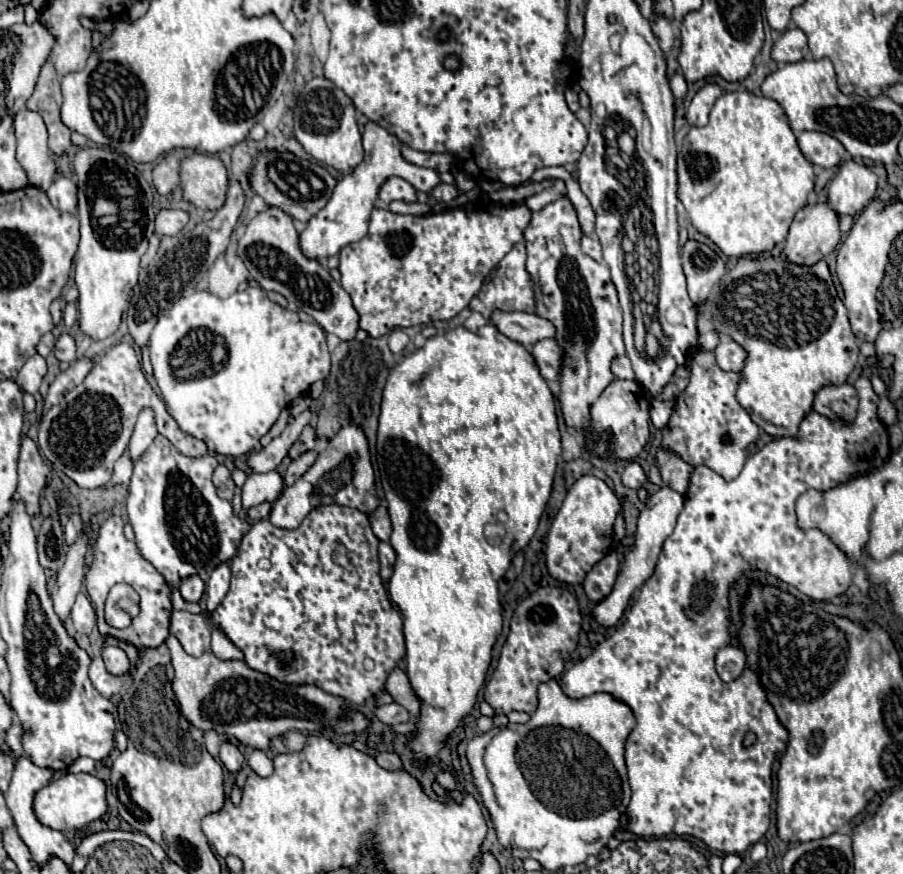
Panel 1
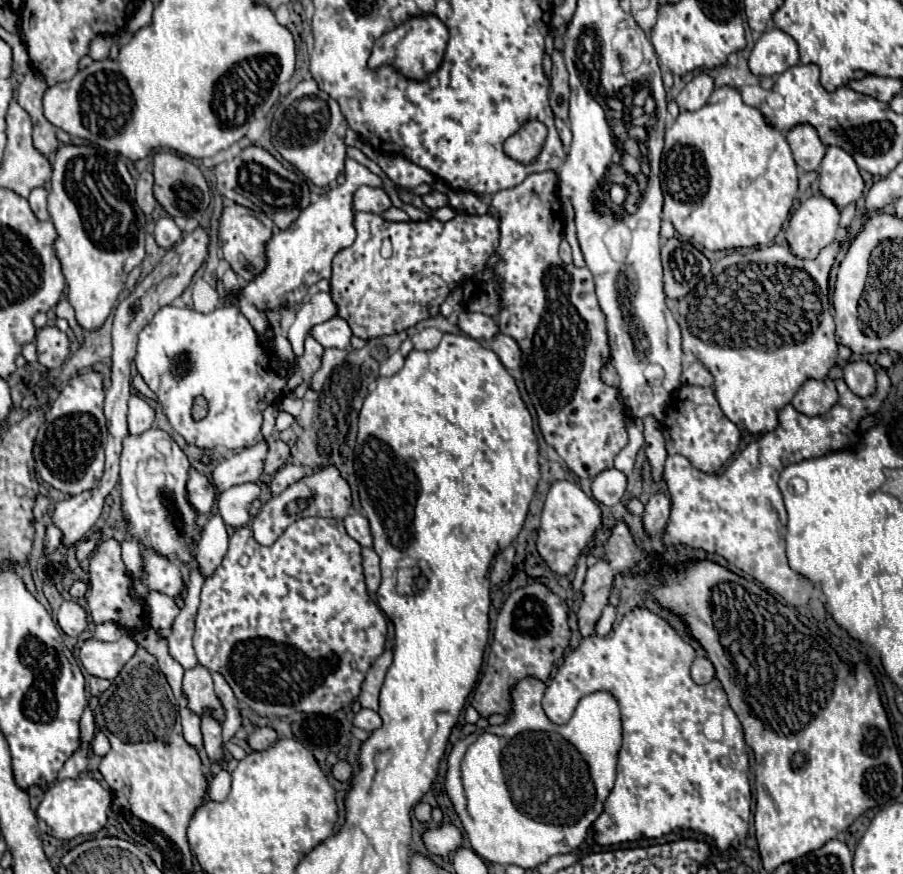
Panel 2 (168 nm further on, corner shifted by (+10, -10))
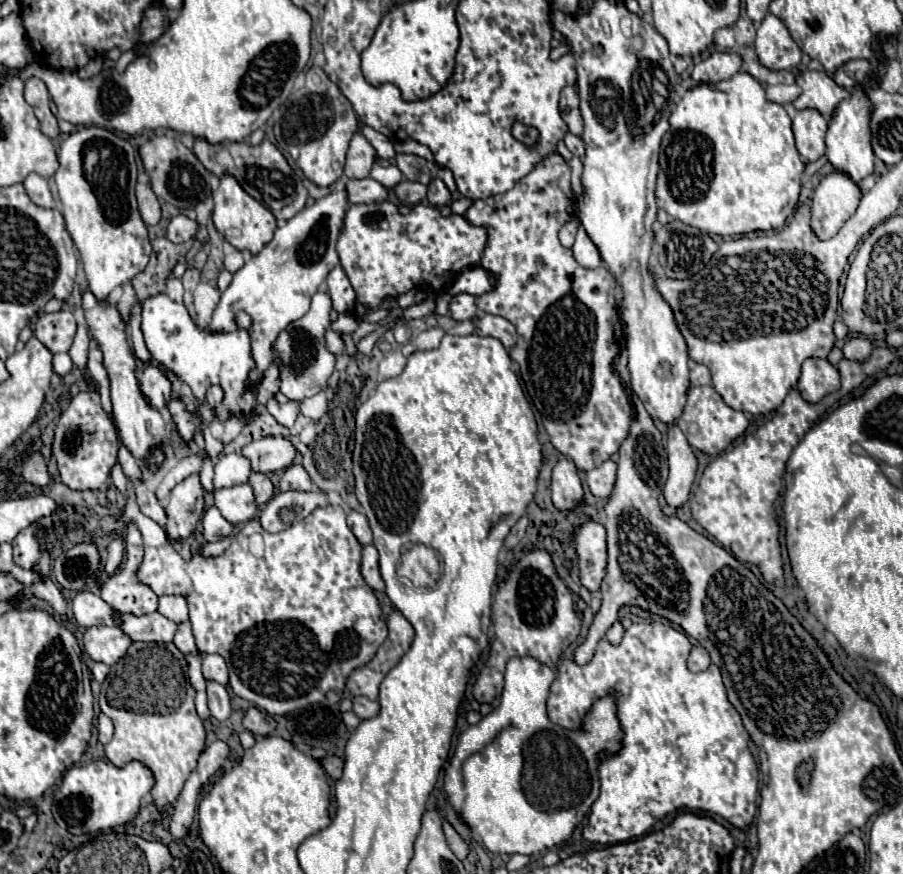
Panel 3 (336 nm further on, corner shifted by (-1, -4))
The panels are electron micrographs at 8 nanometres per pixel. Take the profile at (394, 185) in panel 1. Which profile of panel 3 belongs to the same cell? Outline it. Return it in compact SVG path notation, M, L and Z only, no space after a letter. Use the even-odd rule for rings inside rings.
M362 178L362 180L348 180L348 202L352 204L368 204L368 202L384 202L388 200L388 188L376 182L374 178Z

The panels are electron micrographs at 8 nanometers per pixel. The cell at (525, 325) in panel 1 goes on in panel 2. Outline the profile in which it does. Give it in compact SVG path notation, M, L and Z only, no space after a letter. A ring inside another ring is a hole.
M467 310L459 312L457 326L461 332L481 342L489 342L497 334L497 324L493 324L493 318L477 312L467 312Z

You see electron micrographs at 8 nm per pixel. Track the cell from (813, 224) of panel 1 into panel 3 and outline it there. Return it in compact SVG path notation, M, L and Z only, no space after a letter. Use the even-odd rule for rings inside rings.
M842 172L826 176L812 196L810 226L816 238L828 240L838 234L840 226L856 212L860 202L858 186Z

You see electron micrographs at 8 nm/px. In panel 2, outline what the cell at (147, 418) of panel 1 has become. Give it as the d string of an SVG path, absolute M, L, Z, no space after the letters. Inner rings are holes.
M131 394L129 398L129 432L137 434L137 432L145 432L151 428L155 420L155 410L139 396L139 394Z

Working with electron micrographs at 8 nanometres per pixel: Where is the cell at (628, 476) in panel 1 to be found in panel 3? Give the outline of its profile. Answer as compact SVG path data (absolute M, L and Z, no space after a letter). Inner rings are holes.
M606 460L602 466L586 472L586 482L594 496L608 498L612 494L612 486L616 484L616 462Z

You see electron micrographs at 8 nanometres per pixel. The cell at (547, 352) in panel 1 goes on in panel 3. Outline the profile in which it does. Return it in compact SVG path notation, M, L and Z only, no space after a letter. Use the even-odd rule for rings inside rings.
M484 314L474 320L474 326L480 336L492 336L492 338L500 340L506 348L512 348L516 344L516 328L500 316Z

